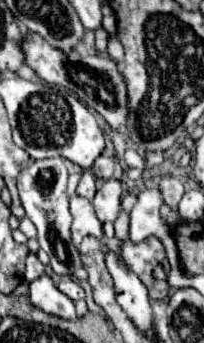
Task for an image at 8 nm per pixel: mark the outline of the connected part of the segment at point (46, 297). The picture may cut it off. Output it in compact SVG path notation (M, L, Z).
M48 274L30 282L28 298L36 308L40 308L48 314L60 316L64 320L76 320L74 302L54 286L54 282Z

